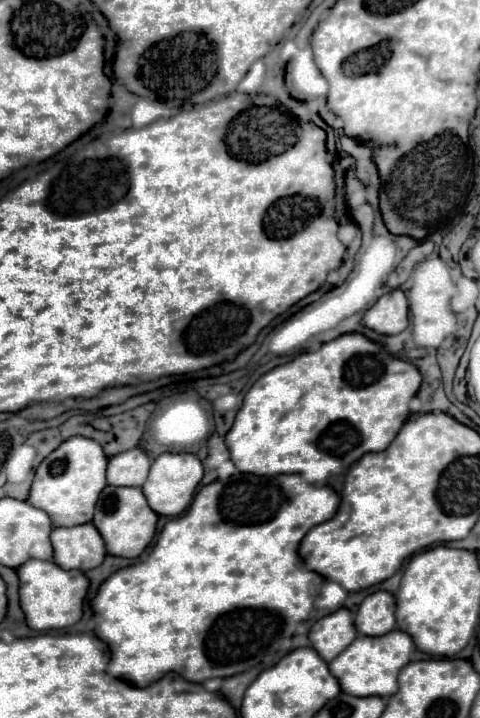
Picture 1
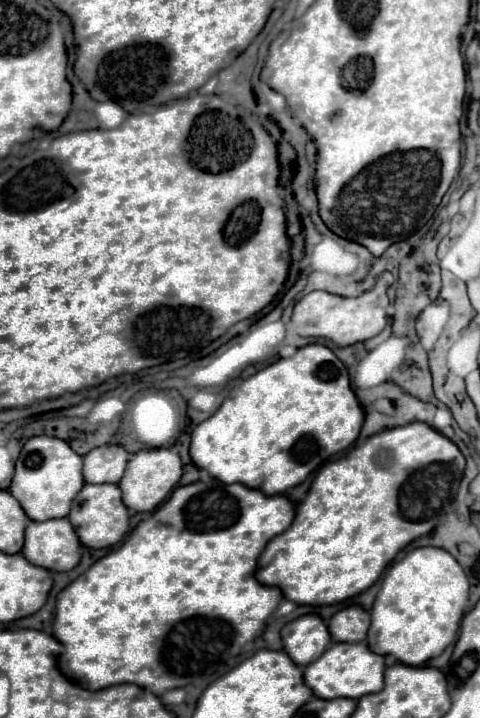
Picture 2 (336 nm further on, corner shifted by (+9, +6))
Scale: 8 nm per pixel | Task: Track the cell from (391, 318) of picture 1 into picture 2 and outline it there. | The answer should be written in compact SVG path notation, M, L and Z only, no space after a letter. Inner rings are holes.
M378 289L366 291L354 299L338 297L326 291L312 291L296 303L292 313L292 323L296 325L298 333L304 337L326 337L344 347L372 339L378 333L382 333L382 329L388 325L388 313L386 313L388 305L390 305L388 295Z

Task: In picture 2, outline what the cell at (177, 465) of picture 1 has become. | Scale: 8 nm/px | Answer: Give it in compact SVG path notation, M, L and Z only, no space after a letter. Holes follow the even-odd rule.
M166 447L142 449L142 451L134 453L132 459L128 461L128 467L126 467L124 477L118 483L118 487L122 489L122 501L128 509L154 511L172 493L172 489L178 485L180 477L182 477L182 461L174 449L166 449Z

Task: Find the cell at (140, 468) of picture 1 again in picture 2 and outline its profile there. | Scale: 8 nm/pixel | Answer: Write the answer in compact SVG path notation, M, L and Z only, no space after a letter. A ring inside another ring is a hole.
M104 445L84 457L86 483L118 483L126 469L130 453L122 445Z

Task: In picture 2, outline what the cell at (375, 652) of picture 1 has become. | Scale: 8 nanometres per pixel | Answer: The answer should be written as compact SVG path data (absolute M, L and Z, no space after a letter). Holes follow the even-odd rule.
M366 641L360 643L332 643L318 661L306 665L304 681L320 699L336 699L336 697L350 697L360 699L366 693L378 693L382 689L384 677L384 657L378 653L370 653Z

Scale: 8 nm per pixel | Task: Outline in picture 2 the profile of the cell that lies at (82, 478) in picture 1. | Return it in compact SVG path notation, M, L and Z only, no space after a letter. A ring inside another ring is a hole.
M40 435L28 439L28 443L22 447L8 491L18 499L32 521L48 521L66 517L66 513L70 513L70 505L82 485L82 457L64 439Z

